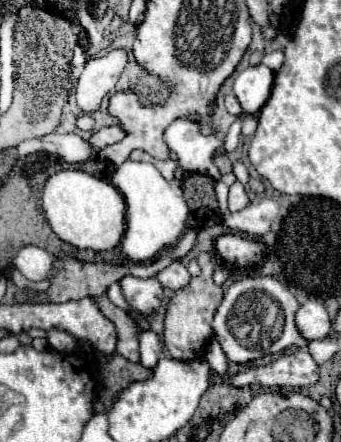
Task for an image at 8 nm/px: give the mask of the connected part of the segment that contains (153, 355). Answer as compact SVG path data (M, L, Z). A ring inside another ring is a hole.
M152 330L140 332L140 354L142 354L142 366L154 368L160 358L160 338Z

